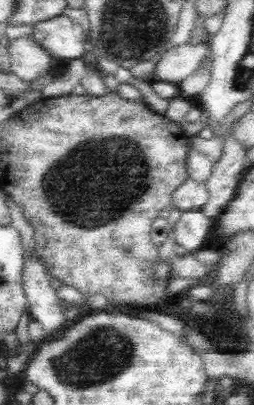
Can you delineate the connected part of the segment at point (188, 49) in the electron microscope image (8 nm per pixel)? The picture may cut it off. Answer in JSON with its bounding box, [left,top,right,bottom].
[154,44,211,84]

